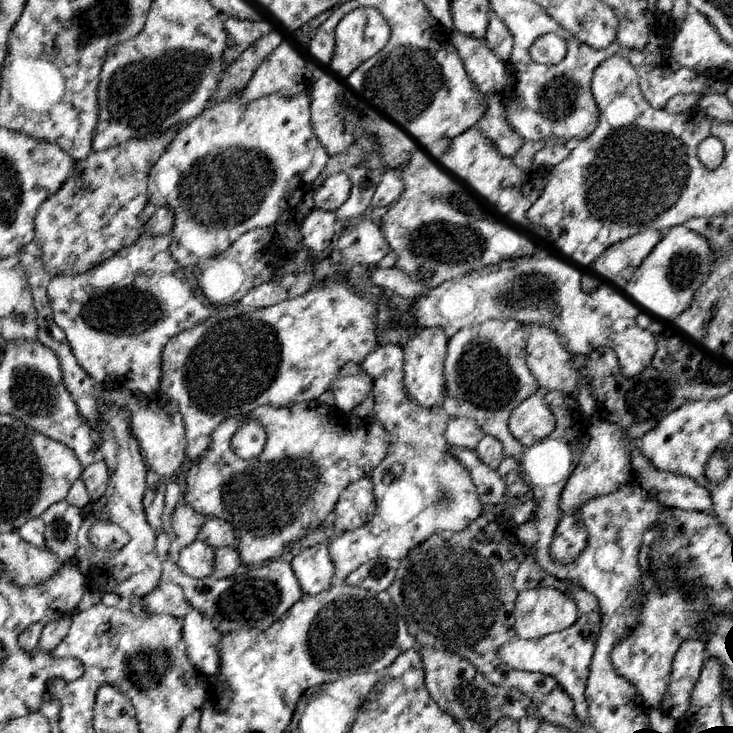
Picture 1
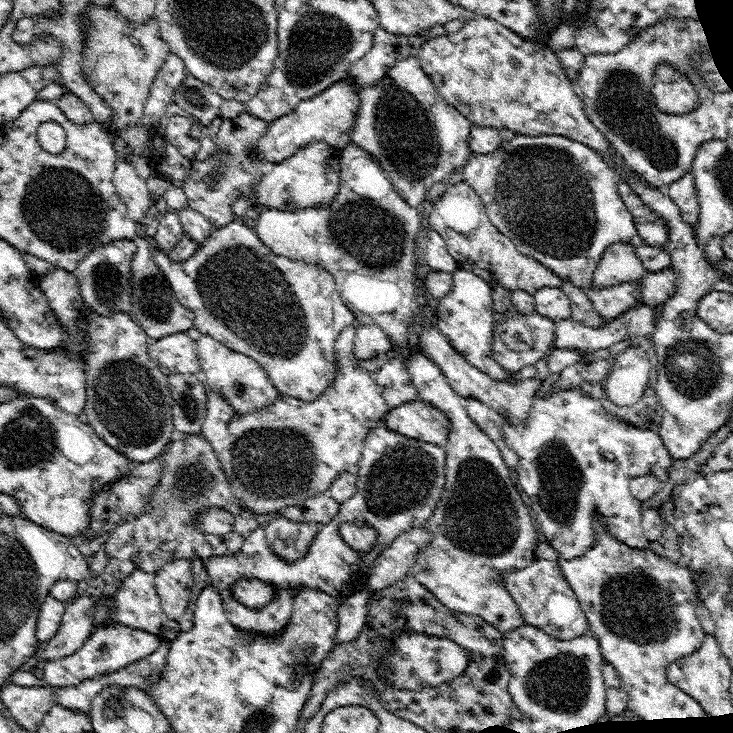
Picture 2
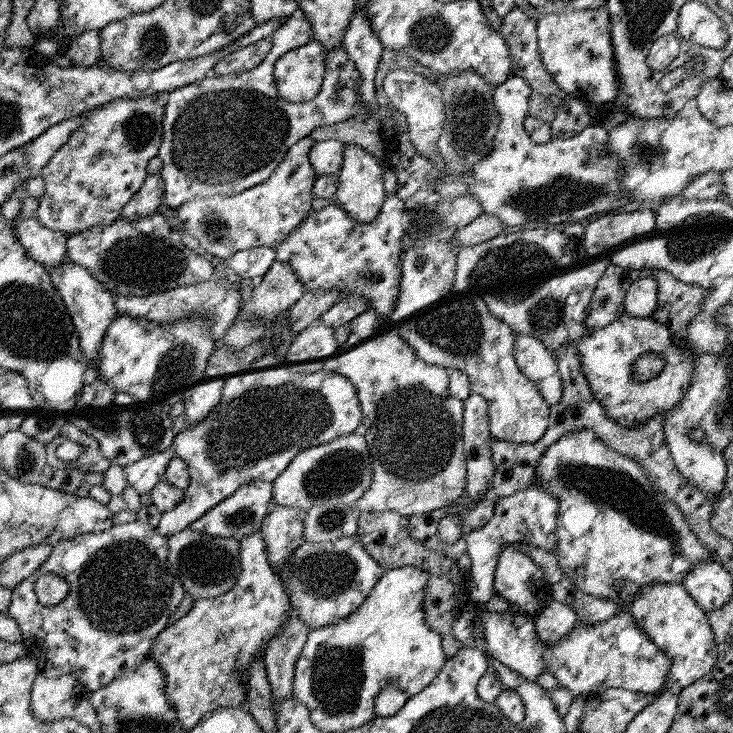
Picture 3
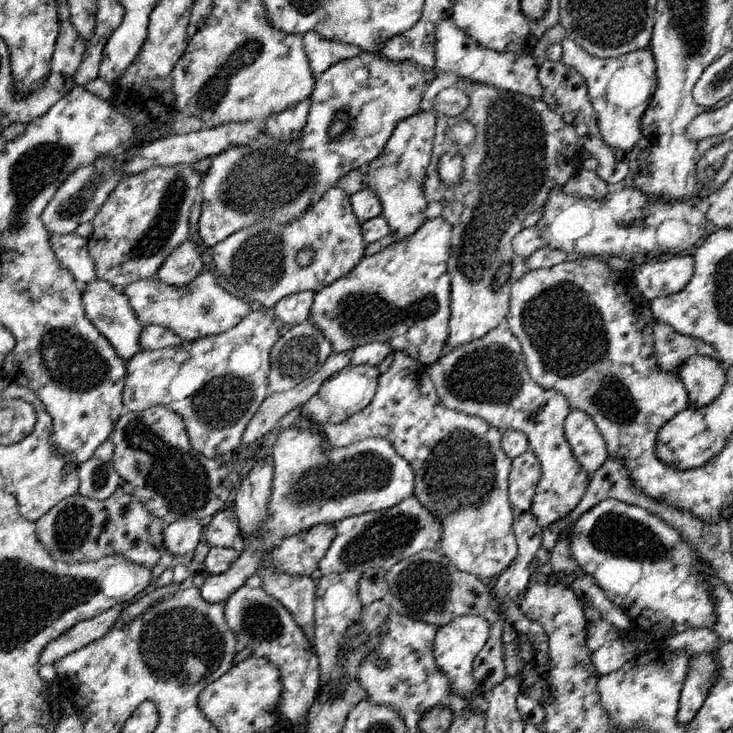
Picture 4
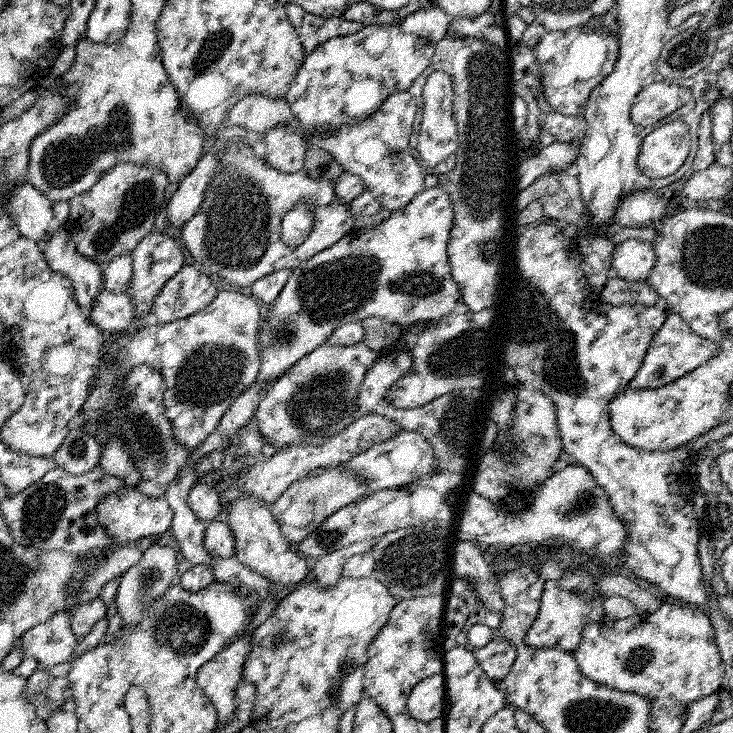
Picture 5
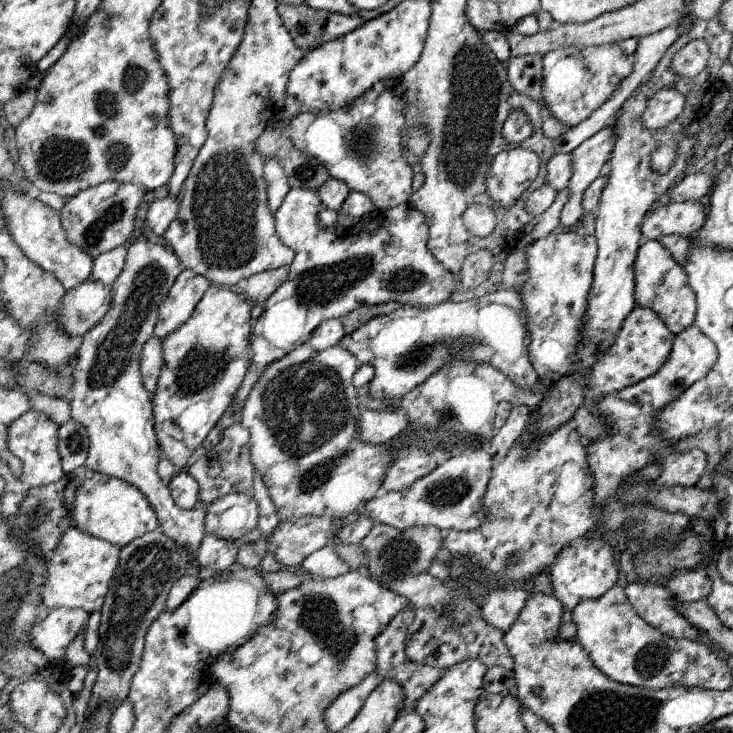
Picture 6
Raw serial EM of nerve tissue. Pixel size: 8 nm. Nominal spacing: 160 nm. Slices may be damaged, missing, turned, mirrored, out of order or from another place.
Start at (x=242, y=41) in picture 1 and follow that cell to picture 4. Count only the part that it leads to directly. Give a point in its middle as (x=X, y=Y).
(x=324, y=54)

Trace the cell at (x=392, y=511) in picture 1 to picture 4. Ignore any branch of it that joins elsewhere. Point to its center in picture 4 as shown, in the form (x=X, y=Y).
(x=463, y=473)

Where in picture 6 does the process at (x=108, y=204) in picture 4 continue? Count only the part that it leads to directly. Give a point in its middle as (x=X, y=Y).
(x=98, y=220)

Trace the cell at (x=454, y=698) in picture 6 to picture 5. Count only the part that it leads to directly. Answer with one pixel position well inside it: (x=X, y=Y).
(x=309, y=659)

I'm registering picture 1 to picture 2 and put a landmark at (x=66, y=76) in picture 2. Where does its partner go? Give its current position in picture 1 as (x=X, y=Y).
(x=23, y=643)

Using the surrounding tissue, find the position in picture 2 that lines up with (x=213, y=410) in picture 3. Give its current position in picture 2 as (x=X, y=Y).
(x=261, y=261)

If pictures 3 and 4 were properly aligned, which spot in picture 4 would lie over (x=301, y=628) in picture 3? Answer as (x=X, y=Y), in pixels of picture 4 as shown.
(x=350, y=686)

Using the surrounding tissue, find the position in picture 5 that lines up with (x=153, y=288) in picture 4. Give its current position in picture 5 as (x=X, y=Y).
(x=134, y=266)

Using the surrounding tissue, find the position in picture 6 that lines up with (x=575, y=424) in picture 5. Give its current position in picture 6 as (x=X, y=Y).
(x=594, y=425)

